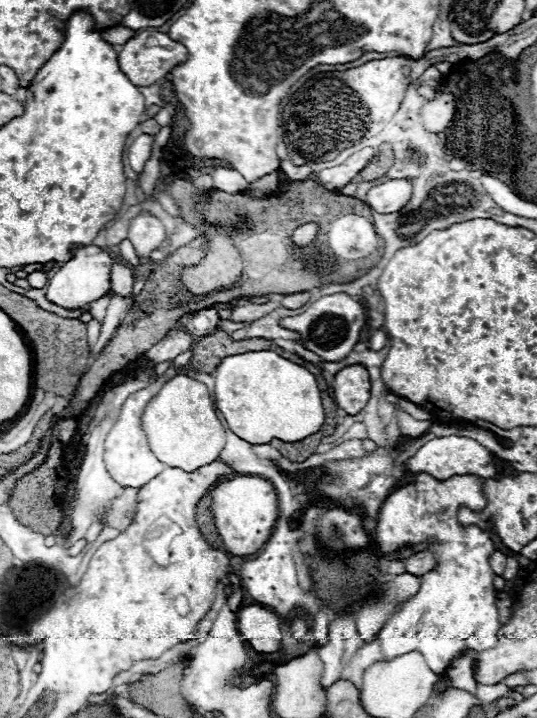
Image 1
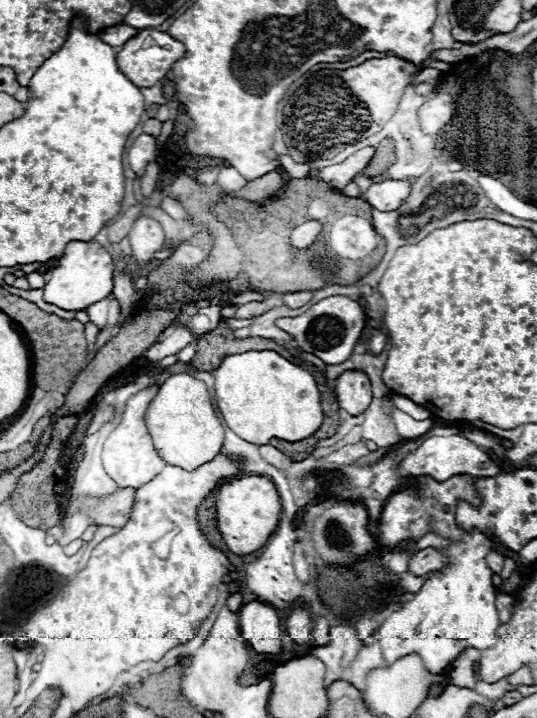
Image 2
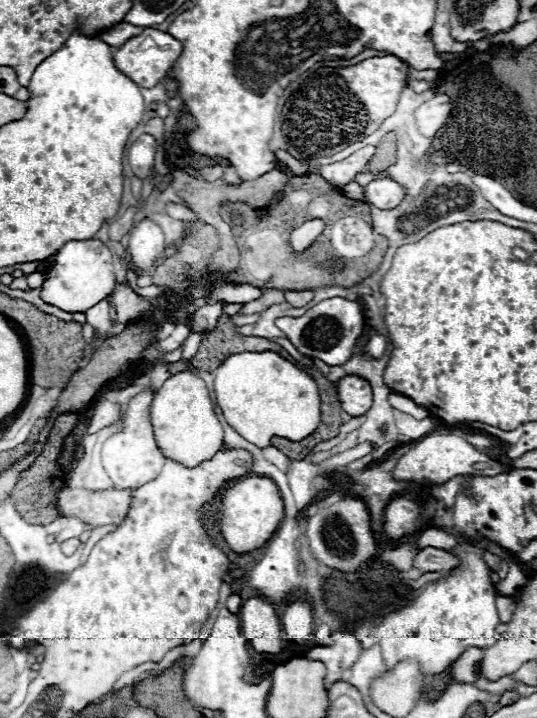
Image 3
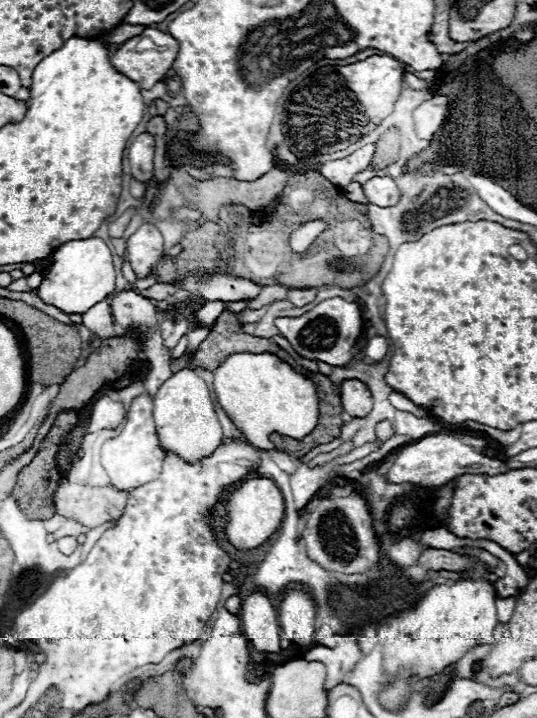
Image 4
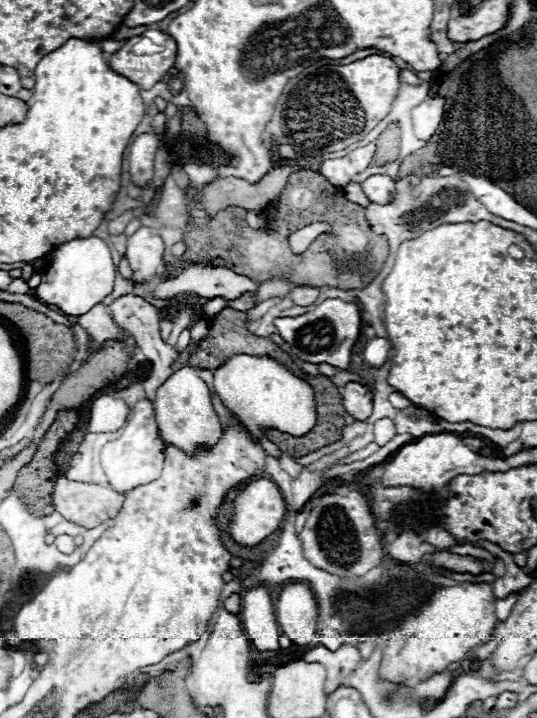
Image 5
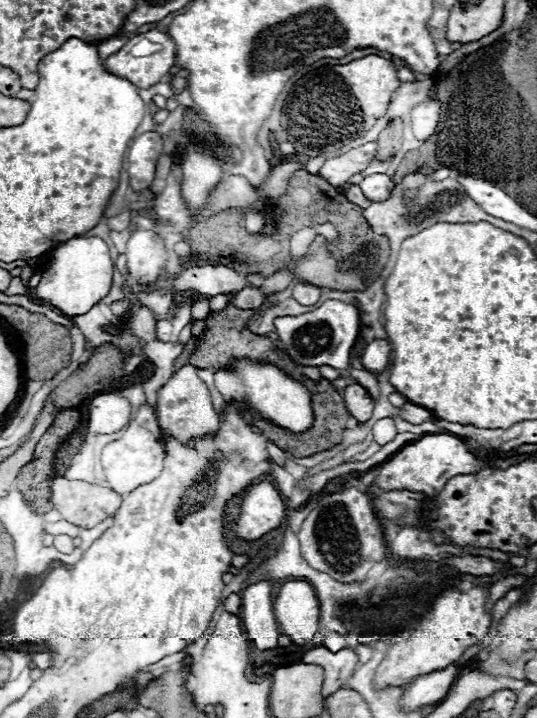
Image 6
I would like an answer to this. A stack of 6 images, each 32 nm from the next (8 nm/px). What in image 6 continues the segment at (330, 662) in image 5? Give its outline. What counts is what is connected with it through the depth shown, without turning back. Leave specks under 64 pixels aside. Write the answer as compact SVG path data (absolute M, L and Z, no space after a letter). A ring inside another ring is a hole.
M324 646L312 648L304 654L302 662L306 664L318 664L324 670L324 682L322 682L322 696L328 698L330 694L334 694L338 688L344 686L344 680L352 676L356 664L358 664L358 656L354 654L354 650L350 650L348 646L338 650L338 652L330 652Z

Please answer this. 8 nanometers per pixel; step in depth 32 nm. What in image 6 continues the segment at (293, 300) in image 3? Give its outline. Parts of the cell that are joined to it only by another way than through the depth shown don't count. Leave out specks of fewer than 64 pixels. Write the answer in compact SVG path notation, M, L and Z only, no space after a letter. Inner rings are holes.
M296 282L294 290L292 290L292 298L296 298L300 304L306 304L306 306L316 304L320 294L322 294L322 288L312 286L308 282Z

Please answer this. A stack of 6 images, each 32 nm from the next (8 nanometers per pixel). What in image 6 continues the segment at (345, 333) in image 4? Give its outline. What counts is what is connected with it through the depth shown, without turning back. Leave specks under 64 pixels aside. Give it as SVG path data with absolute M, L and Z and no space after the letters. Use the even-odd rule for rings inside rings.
M326 300L320 308L298 316L282 316L274 320L282 352L300 366L332 366L336 370L348 368L350 350L360 332L360 310L340 300Z

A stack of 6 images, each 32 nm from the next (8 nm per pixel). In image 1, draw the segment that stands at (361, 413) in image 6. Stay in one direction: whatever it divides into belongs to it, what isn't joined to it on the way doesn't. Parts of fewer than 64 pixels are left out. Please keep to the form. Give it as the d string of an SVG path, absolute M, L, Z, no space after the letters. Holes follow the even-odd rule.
M350 366L334 376L336 404L348 414L358 414L370 400L370 378L362 366Z

